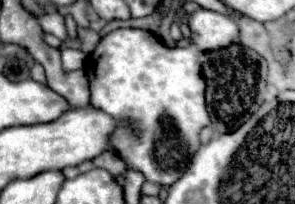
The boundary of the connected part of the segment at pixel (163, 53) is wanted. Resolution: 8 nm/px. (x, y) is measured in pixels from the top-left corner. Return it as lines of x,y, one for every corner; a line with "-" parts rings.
118,28
106,34
86,58
84,70
90,80
90,104
118,120
130,120
140,130
138,138
130,130
116,130
112,150
128,166
140,170
148,182
160,186
174,184
200,148
200,130
210,124
198,54
196,46
164,46
148,30

